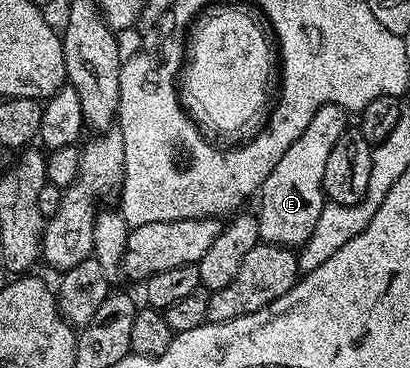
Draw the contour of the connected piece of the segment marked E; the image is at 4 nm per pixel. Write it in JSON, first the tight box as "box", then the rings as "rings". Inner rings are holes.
{"box":[257,105,348,247],"rings":[[[320,105],[318,111],[311,115],[309,127],[301,131],[301,135],[277,159],[277,167],[269,171],[257,194],[259,209],[259,239],[269,245],[285,245],[301,247],[313,235],[313,227],[317,227],[317,219],[325,204],[323,192],[323,176],[325,162],[329,159],[329,151],[333,151],[333,143],[348,132],[348,110],[339,105]]]}

